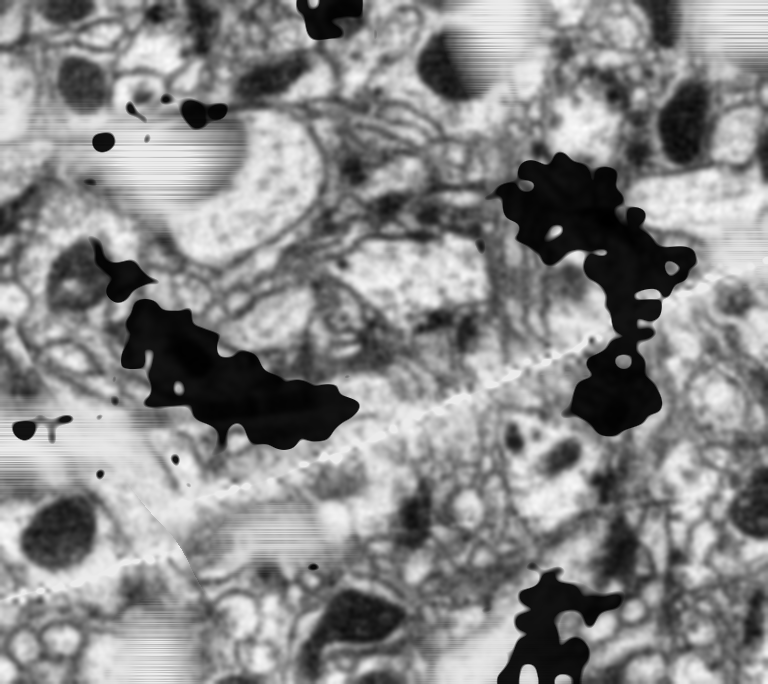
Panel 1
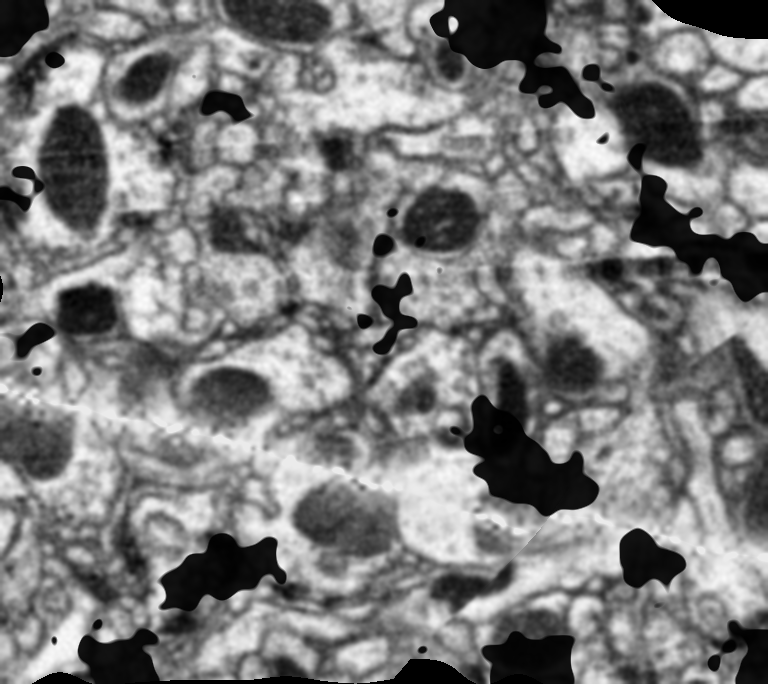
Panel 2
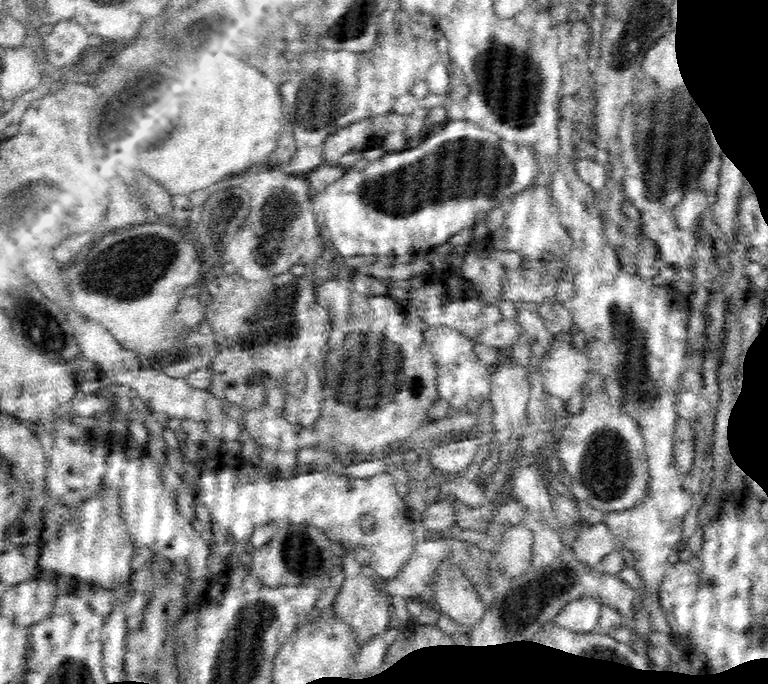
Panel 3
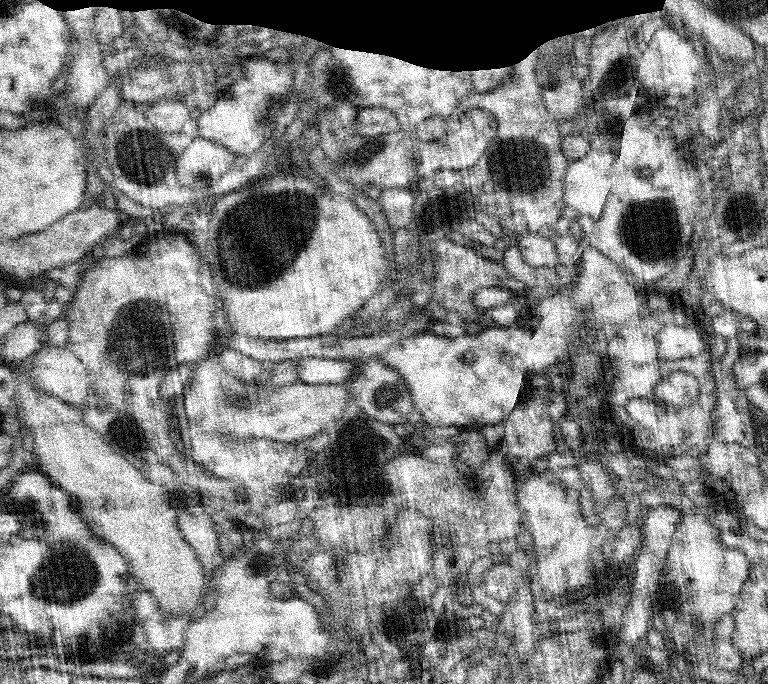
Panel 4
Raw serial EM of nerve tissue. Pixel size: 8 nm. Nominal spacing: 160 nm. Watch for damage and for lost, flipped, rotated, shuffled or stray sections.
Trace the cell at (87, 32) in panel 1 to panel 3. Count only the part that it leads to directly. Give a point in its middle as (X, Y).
(6, 32)

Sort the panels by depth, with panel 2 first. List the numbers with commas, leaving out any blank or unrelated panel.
2, 3, 4, 1

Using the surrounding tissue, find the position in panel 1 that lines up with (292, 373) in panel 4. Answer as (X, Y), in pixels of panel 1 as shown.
(248, 286)

